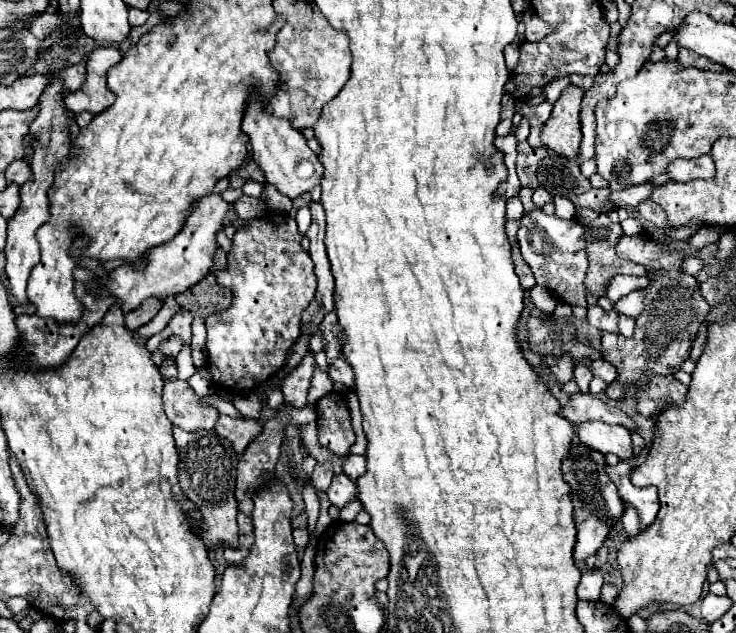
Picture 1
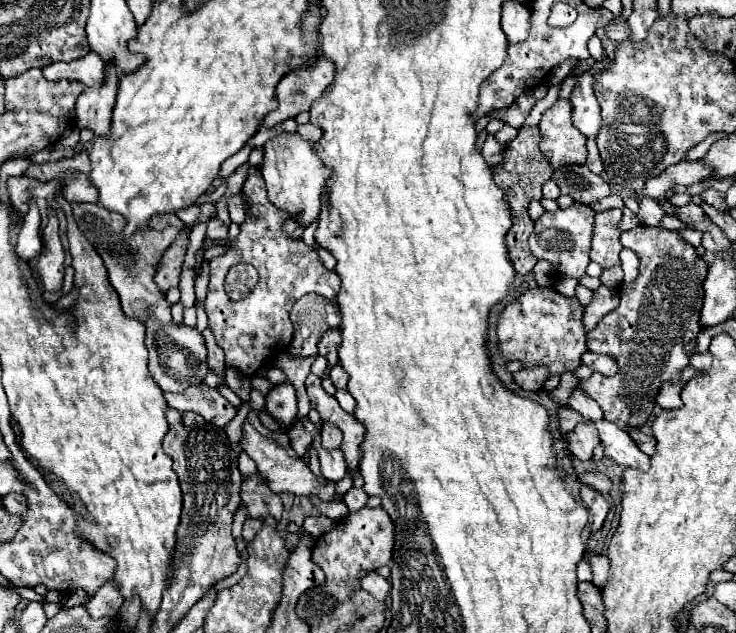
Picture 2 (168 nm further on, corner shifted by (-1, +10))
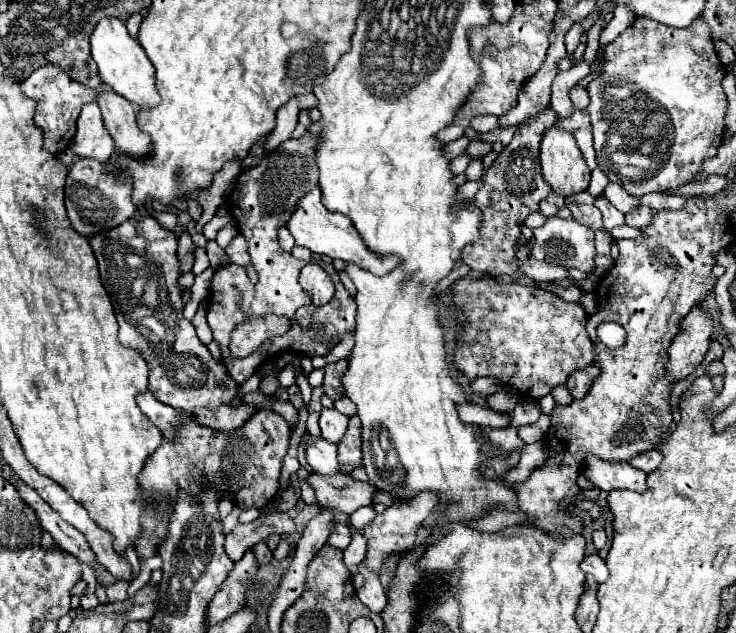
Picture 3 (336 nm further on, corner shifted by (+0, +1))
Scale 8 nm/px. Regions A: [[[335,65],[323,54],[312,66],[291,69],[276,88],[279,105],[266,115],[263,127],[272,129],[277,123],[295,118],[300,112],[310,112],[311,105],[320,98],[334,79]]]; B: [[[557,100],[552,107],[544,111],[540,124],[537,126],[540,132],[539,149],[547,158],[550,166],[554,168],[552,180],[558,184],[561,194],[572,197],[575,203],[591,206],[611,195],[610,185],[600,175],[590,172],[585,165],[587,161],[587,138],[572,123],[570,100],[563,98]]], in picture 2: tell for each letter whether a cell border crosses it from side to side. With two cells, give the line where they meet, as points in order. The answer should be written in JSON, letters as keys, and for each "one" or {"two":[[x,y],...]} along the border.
{"A":"one","B":{"two":[[584,164],[567,164],[554,170]]}}

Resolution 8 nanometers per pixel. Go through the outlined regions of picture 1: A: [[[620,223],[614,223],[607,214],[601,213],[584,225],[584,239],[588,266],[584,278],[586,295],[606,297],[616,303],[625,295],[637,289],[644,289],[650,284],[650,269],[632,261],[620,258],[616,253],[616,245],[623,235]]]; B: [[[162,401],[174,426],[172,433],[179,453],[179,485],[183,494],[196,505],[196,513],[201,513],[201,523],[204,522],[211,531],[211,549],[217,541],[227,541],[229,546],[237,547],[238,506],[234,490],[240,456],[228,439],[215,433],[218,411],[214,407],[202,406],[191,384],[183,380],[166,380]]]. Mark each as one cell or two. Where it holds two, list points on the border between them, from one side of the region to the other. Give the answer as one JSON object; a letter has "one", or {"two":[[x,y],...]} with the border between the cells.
{"A":{"two":[[648,274],[617,274],[606,285],[605,296]]},"B":{"two":[[174,426],[189,431],[200,429],[213,430]]}}

